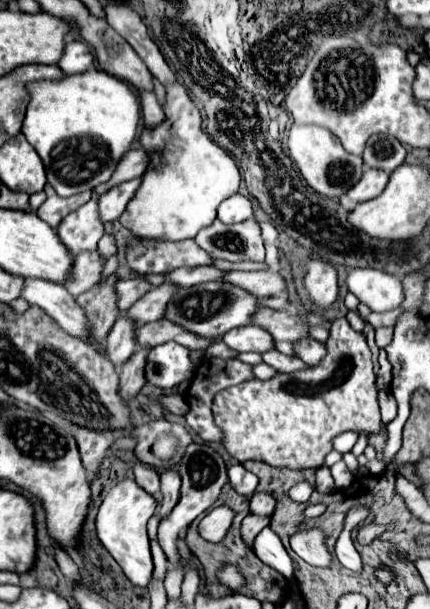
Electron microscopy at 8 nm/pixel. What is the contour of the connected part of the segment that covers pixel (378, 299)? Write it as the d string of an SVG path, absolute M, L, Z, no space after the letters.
M351 269L345 285L371 311L395 309L405 299L401 279L379 269Z

